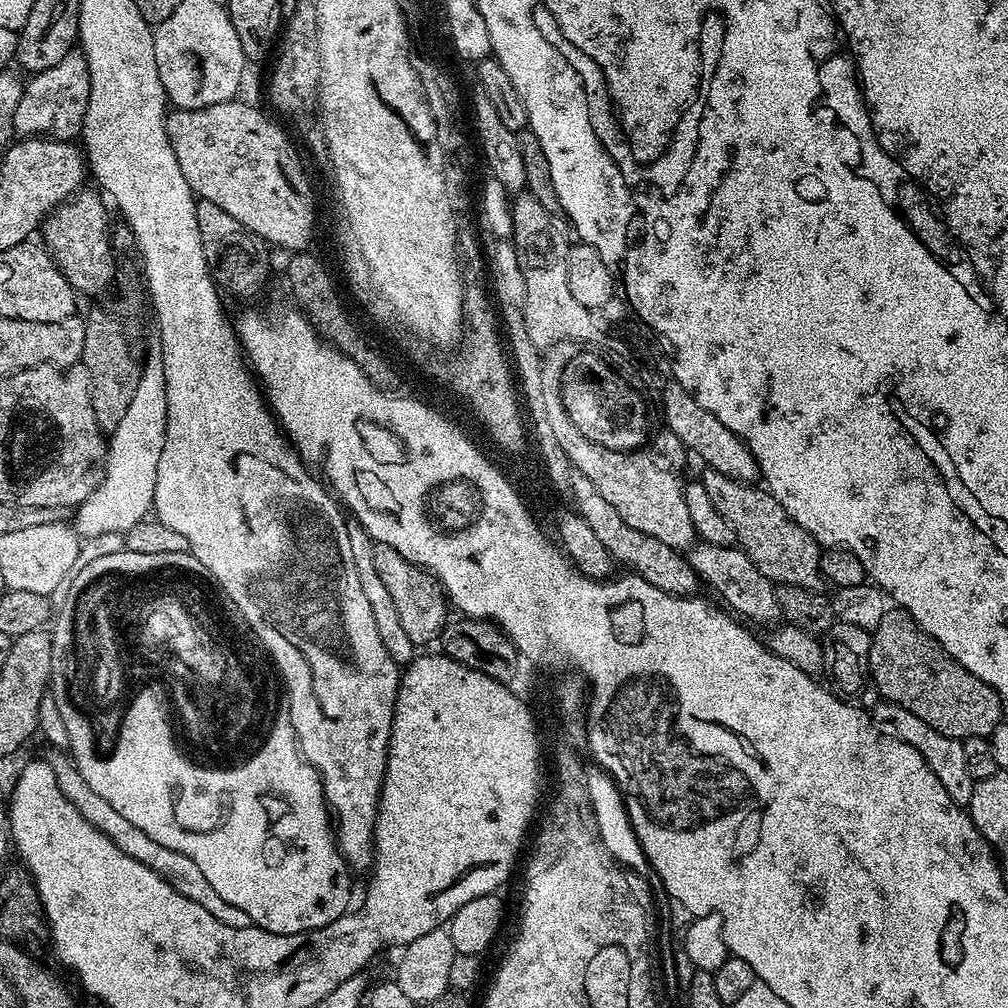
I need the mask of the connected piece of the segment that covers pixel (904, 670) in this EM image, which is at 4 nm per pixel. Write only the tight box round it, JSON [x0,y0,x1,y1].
[868,610,1006,742]

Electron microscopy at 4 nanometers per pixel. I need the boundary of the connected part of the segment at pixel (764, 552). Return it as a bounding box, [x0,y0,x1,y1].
[702,471,822,590]

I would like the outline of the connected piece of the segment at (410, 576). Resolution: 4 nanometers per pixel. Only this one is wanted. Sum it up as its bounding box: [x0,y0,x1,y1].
[372,544,446,646]

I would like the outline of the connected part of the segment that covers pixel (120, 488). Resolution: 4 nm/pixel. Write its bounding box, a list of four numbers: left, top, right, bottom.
[72,346,165,539]

